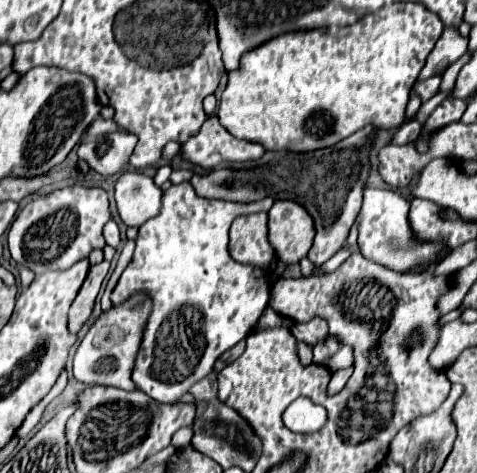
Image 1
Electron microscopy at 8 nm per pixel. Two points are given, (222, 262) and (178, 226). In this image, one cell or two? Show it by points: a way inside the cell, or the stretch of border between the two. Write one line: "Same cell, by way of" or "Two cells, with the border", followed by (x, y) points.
Same cell, by way of (214, 261), (212, 243)

